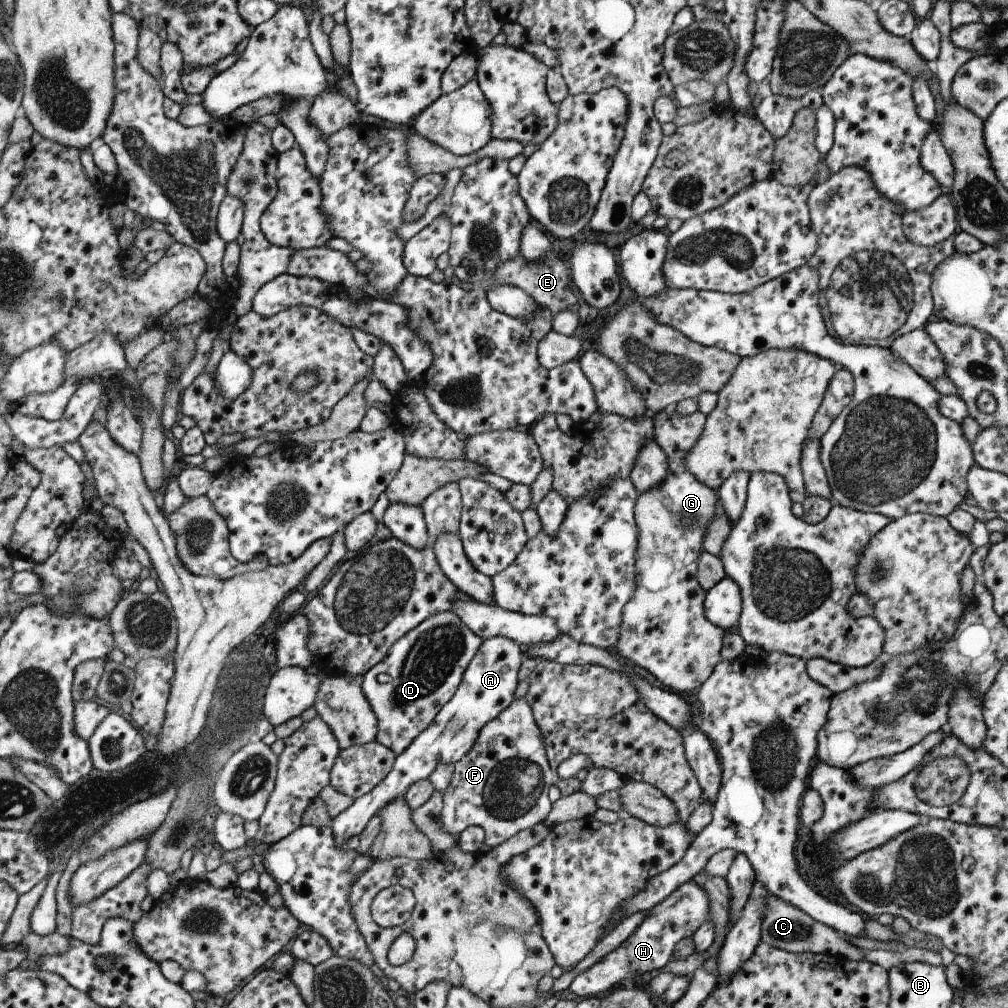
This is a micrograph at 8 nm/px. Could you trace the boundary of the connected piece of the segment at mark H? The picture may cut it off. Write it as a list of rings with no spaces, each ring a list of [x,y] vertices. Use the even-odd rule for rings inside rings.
[[[684,882],[667,898],[647,910],[646,915],[633,932],[619,946],[608,952],[589,968],[576,975],[570,982],[567,995],[574,999],[599,996],[627,977],[657,972],[663,968],[674,950],[675,944],[690,936],[709,917],[709,901],[704,890],[694,882]]]

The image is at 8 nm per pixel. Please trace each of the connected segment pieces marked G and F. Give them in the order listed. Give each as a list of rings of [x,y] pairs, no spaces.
[[[670,409],[651,415],[653,422],[653,440],[667,458],[667,474],[659,486],[647,492],[639,492],[633,514],[637,526],[637,546],[635,546],[635,588],[631,598],[621,610],[619,636],[613,646],[615,652],[625,658],[627,664],[638,669],[663,689],[677,694],[687,694],[697,690],[711,676],[711,672],[720,661],[722,638],[725,631],[711,624],[703,614],[705,591],[697,582],[697,559],[703,552],[703,534],[707,524],[719,509],[718,494],[693,478],[683,466],[682,458],[695,446],[705,415],[698,410],[691,414],[675,414]]]
[[[523,696],[515,698],[481,727],[469,752],[455,762],[451,780],[443,791],[439,826],[449,836],[461,834],[468,826],[479,826],[484,832],[484,843],[491,849],[516,832],[543,823],[551,808],[547,790],[552,784],[553,771],[545,756],[543,738],[532,718],[531,708]]]

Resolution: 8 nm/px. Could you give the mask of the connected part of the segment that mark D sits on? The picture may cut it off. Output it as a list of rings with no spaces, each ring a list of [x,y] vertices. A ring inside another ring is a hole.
[[[451,611],[424,618],[396,640],[385,658],[371,666],[359,679],[363,696],[377,719],[374,741],[392,750],[395,756],[401,754],[455,694],[462,674],[481,642],[483,640]]]

